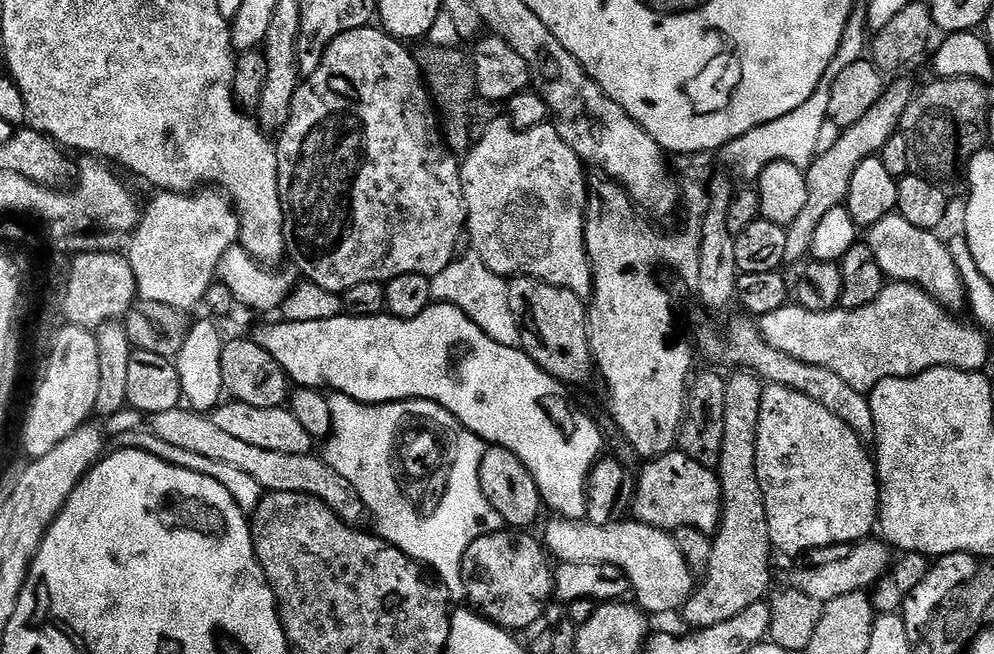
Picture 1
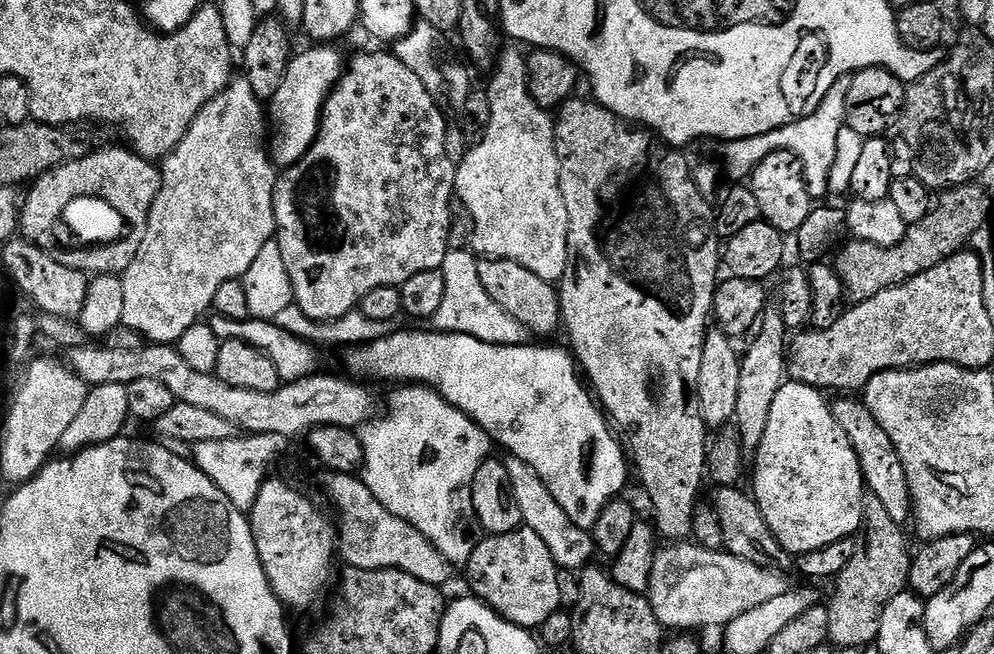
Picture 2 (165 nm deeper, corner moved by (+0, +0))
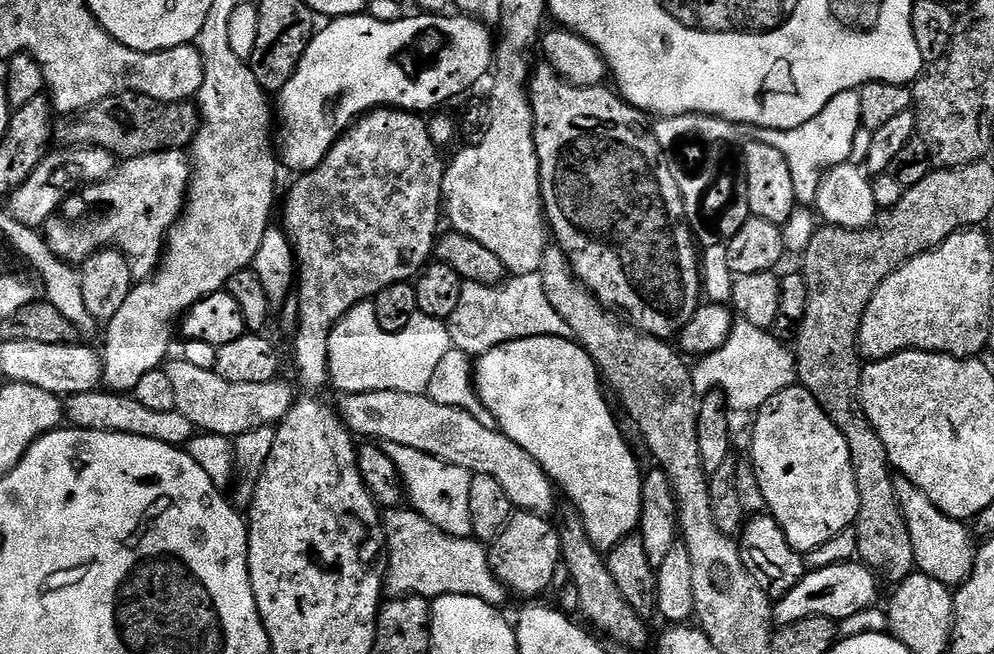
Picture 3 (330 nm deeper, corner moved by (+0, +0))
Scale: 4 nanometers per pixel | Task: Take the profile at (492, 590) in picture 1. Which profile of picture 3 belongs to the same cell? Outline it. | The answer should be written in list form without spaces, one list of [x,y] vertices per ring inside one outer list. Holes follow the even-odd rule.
[[[513,511],[508,525],[491,545],[494,574],[509,593],[520,596],[540,596],[552,588],[554,570],[560,563],[560,533],[551,519],[533,512]]]

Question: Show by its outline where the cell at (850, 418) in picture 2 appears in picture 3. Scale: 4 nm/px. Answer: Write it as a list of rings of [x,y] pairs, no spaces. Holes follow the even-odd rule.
[[[893,475],[892,482],[898,506],[902,510],[902,518],[906,522],[906,530],[910,530],[916,568],[943,584],[949,586],[963,584],[972,572],[978,551],[977,541],[969,525],[938,510],[938,506],[934,506],[934,502],[930,502],[930,498],[926,498],[926,494],[922,494],[922,490],[918,490],[918,486],[914,486],[914,482],[910,482],[904,476]]]

